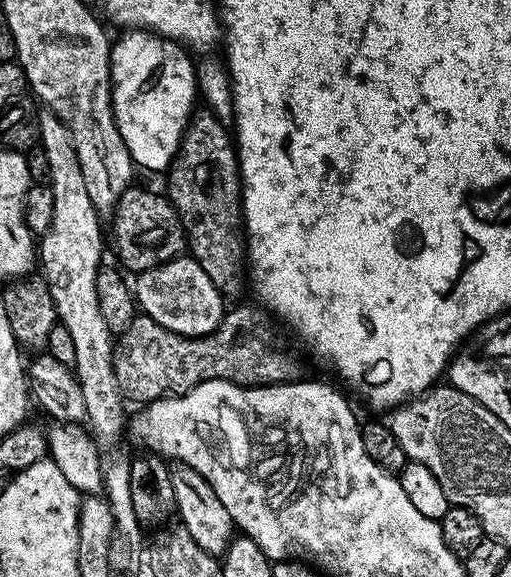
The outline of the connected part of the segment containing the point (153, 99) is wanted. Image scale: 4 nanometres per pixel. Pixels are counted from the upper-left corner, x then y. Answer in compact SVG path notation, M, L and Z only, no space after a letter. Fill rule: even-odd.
M129 29L118 43L116 40L112 44L109 52L109 82L113 92L115 125L119 129L119 137L123 137L123 145L127 145L134 164L140 170L142 167L145 171L168 172L194 114L193 102L199 99L194 60L189 60L177 47L180 46L176 42L166 42L156 33L145 29Z

